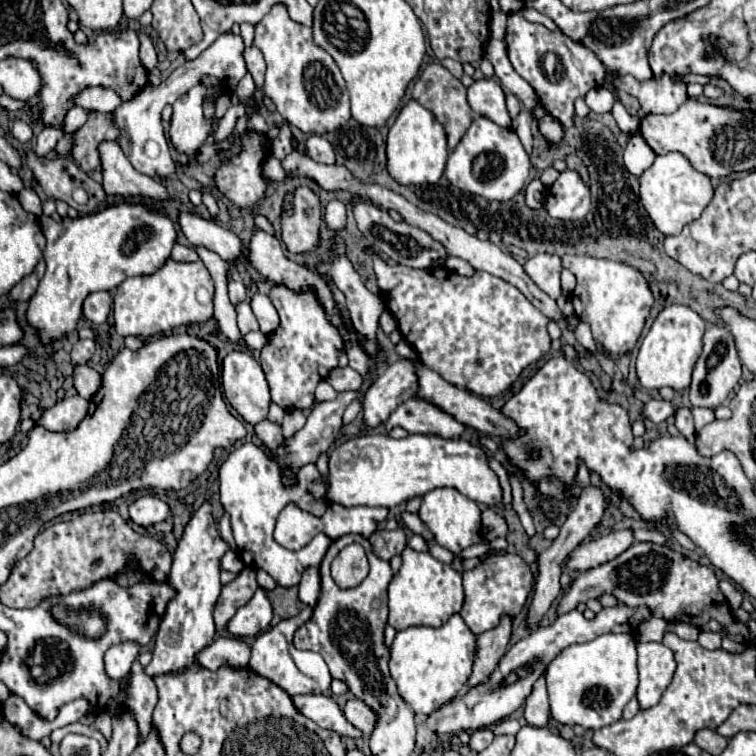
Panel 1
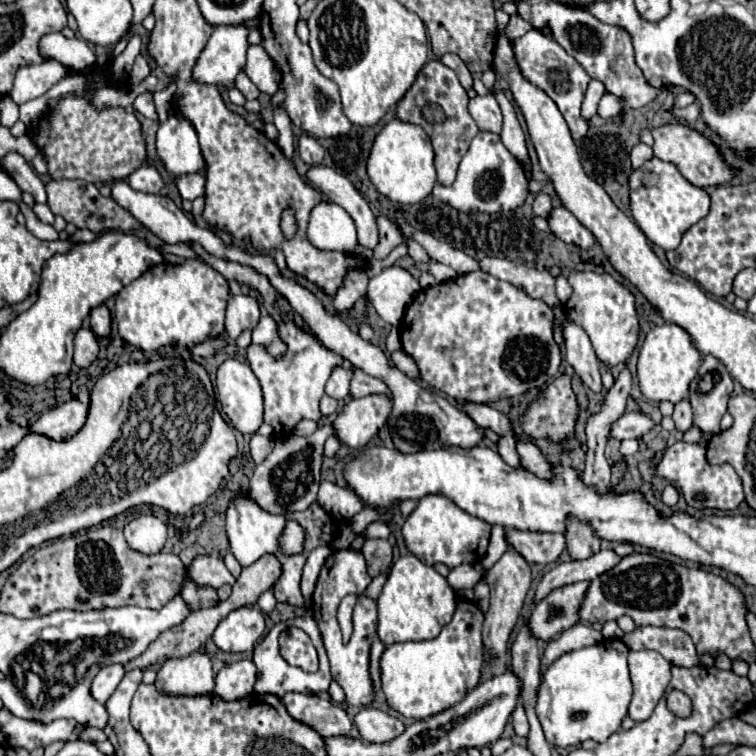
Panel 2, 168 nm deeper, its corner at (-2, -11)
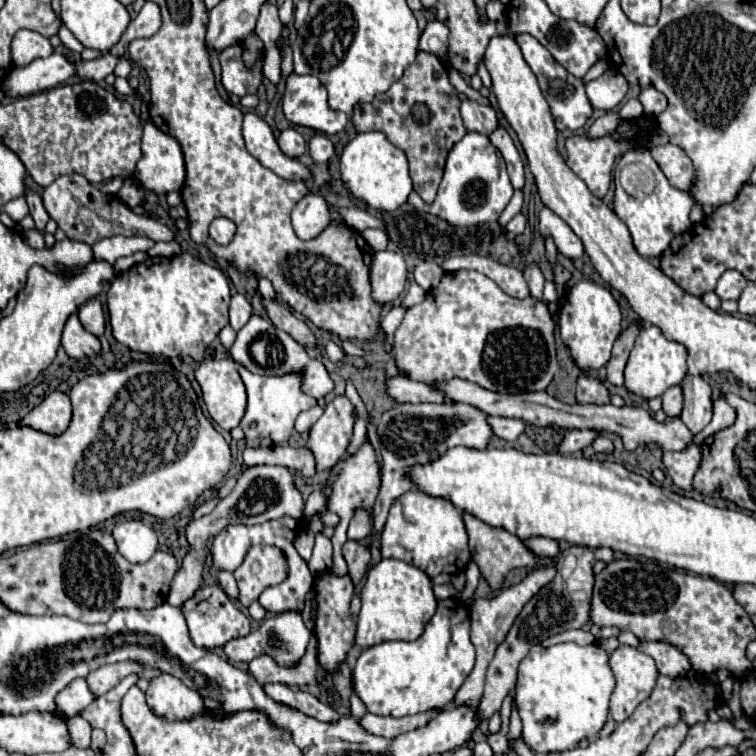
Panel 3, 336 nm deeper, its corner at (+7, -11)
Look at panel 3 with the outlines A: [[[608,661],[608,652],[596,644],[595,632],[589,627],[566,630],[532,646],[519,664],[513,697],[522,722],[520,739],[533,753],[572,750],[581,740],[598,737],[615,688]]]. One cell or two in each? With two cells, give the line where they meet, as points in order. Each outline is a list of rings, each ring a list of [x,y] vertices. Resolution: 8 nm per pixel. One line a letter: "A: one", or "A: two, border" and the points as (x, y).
A: two, border (595, 643), (579, 644), (575, 641), (564, 641), (547, 646), (541, 645)

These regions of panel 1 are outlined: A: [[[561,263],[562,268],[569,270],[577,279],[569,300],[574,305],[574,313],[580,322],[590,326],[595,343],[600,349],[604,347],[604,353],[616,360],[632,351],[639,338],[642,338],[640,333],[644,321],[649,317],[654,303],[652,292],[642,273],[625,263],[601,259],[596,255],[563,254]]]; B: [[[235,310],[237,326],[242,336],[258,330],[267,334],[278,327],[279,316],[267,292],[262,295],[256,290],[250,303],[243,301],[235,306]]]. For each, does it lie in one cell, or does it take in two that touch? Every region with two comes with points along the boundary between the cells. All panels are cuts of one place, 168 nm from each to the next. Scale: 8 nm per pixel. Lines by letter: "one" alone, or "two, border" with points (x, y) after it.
A: one
B: two, border (249, 303), (254, 316), (259, 329)

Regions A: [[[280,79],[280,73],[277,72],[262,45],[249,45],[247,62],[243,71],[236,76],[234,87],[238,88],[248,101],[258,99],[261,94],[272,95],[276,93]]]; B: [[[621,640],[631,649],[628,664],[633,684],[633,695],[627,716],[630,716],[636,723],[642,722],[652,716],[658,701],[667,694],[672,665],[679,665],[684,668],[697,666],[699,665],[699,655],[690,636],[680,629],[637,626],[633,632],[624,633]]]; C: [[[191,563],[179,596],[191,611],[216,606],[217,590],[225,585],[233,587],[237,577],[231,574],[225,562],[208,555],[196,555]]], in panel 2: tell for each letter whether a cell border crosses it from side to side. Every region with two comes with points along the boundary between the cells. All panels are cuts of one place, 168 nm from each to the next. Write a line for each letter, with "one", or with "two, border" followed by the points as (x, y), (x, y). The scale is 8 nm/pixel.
A: two, border (242, 71), (252, 82), (262, 93)
B: two, border (631, 651), (654, 649), (671, 665)
C: two, border (188, 573), (199, 585), (211, 585), (216, 590)

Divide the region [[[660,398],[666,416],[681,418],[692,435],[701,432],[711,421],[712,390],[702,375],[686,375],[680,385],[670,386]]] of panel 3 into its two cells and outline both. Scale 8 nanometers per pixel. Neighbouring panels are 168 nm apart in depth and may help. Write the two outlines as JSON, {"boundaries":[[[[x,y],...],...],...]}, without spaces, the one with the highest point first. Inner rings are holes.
{"boundaries":[[[[686,375],[682,380],[684,406],[679,415],[692,435],[701,432],[711,421],[713,413],[712,390],[702,375]]],[[[682,385],[670,386],[667,388],[662,398],[662,410],[668,417],[679,417],[684,406],[684,395]]]]}

